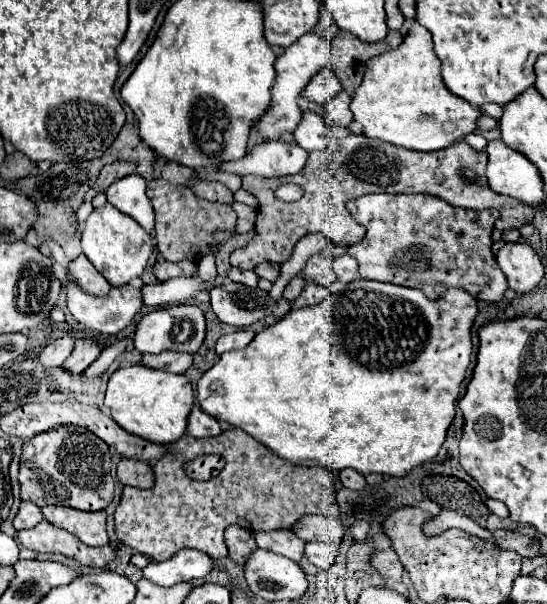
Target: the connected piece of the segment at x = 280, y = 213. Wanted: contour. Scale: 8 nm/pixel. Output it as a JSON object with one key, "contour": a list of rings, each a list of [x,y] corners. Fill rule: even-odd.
{"contour":[[[348,127],[328,129],[328,147],[308,155],[306,167],[298,175],[288,177],[256,177],[244,175],[242,187],[260,201],[260,213],[256,219],[256,237],[242,249],[230,255],[232,267],[254,269],[258,263],[284,263],[290,259],[292,249],[306,233],[324,233],[336,245],[350,247],[365,237],[366,228],[356,223],[348,213],[346,201],[362,197],[366,193],[428,193],[436,195],[450,205],[470,209],[498,209],[500,219],[496,221],[498,231],[508,231],[514,221],[514,199],[496,195],[486,181],[486,153],[472,149],[466,141],[456,141],[448,149],[434,152],[410,151],[384,141],[368,139],[352,133]],[[284,185],[300,185],[304,195],[298,203],[284,203],[276,199],[274,191]]]}

